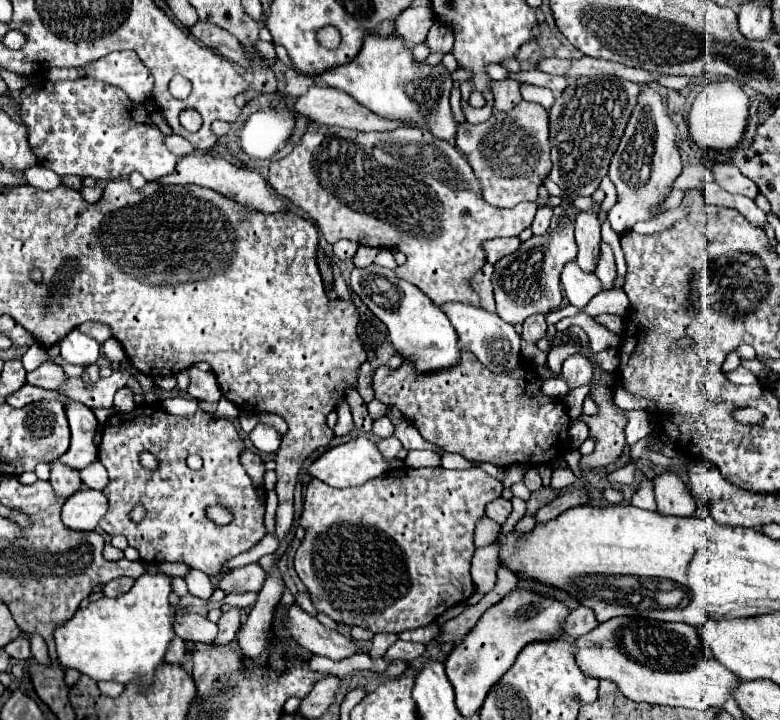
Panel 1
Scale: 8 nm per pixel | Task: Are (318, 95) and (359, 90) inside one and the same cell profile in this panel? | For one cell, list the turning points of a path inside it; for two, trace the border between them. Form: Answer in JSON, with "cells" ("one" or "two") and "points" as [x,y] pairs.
{"cells":"two","points":[[315,84],[324,84],[324,86],[342,89],[345,93],[351,95],[355,101],[364,105],[364,108],[376,113]]}

